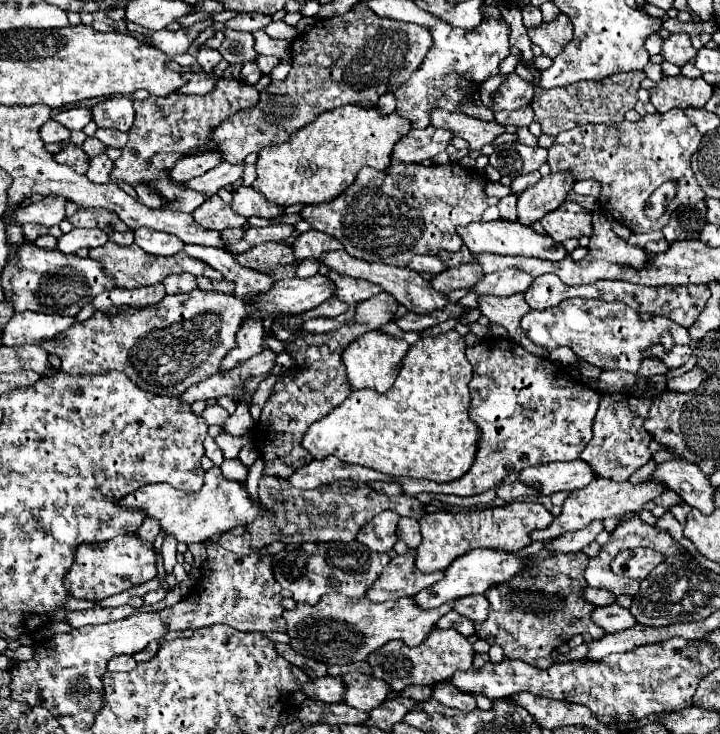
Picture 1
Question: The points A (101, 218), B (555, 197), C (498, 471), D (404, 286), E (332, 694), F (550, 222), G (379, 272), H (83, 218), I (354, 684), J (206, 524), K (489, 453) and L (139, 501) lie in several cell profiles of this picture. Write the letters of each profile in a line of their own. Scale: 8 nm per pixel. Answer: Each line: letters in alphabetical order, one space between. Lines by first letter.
A H
B
C K
D G
E
F
I
J L

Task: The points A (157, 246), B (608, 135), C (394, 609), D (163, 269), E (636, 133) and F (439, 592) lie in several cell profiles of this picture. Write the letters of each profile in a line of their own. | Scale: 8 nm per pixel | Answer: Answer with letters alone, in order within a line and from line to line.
A
B E
C
D
F

